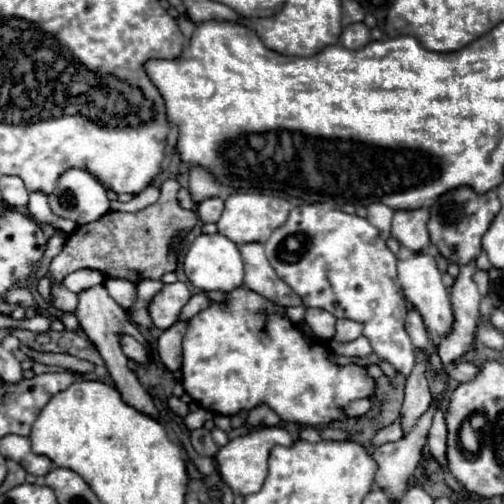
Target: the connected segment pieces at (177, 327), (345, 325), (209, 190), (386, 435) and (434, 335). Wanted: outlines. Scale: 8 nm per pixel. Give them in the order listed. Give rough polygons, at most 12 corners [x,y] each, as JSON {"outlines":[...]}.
{"outlines":[[[185,322],[167,328],[157,342],[161,362],[171,372],[181,368]],[[337,320],[335,340],[351,342],[363,334],[363,324]],[[191,168],[189,192],[199,204],[221,186],[203,168]],[[401,418],[375,432],[371,446],[403,438]],[[429,252],[399,260],[405,298],[439,344],[453,310]]]}

